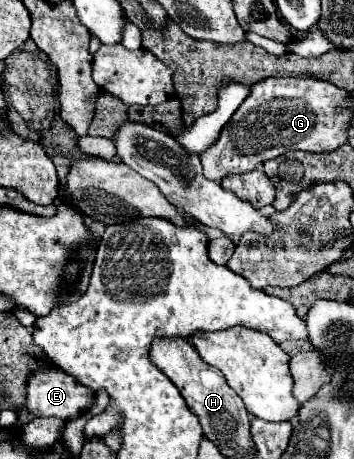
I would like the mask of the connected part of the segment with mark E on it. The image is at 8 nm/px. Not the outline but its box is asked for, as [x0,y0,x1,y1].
[22,367,96,421]

